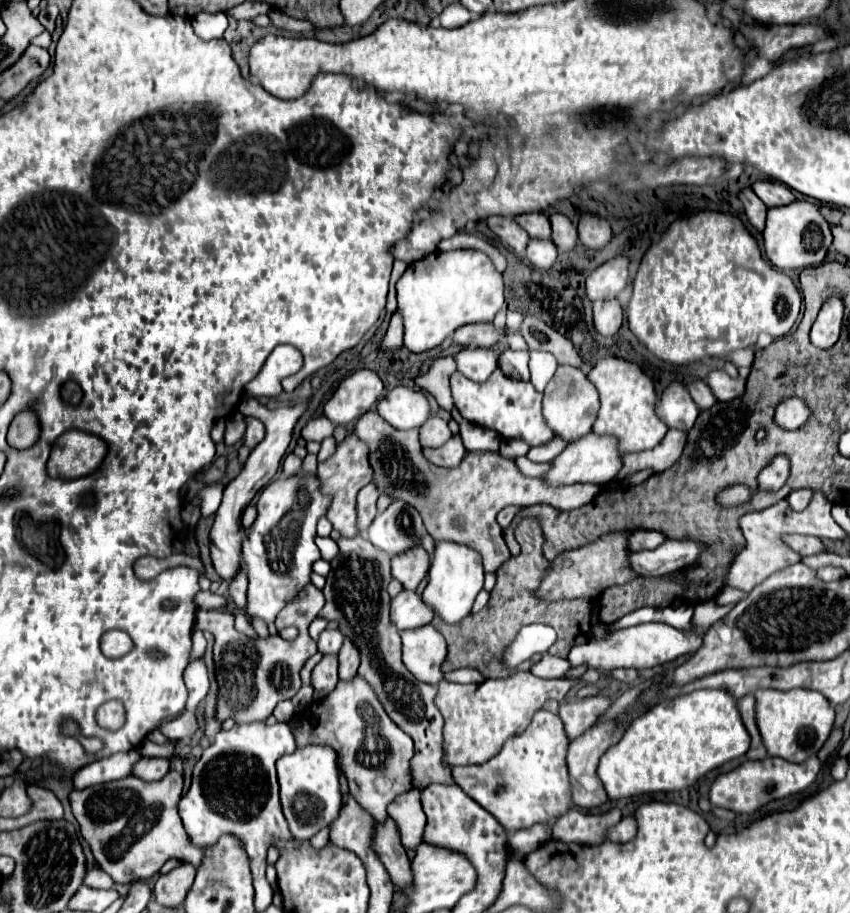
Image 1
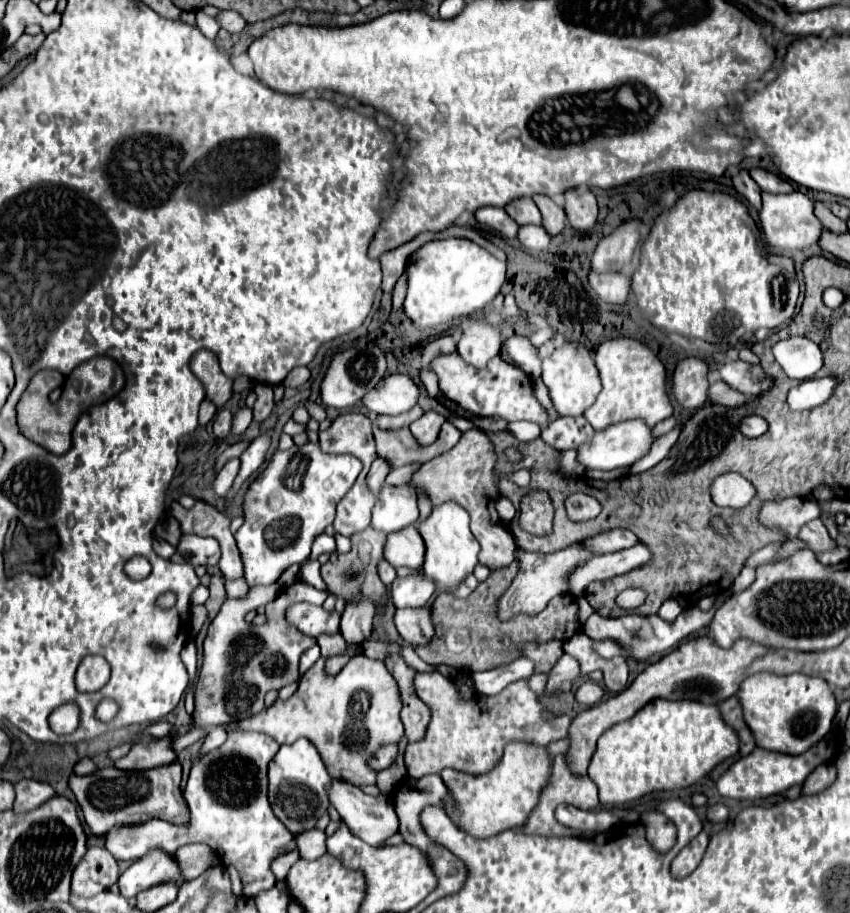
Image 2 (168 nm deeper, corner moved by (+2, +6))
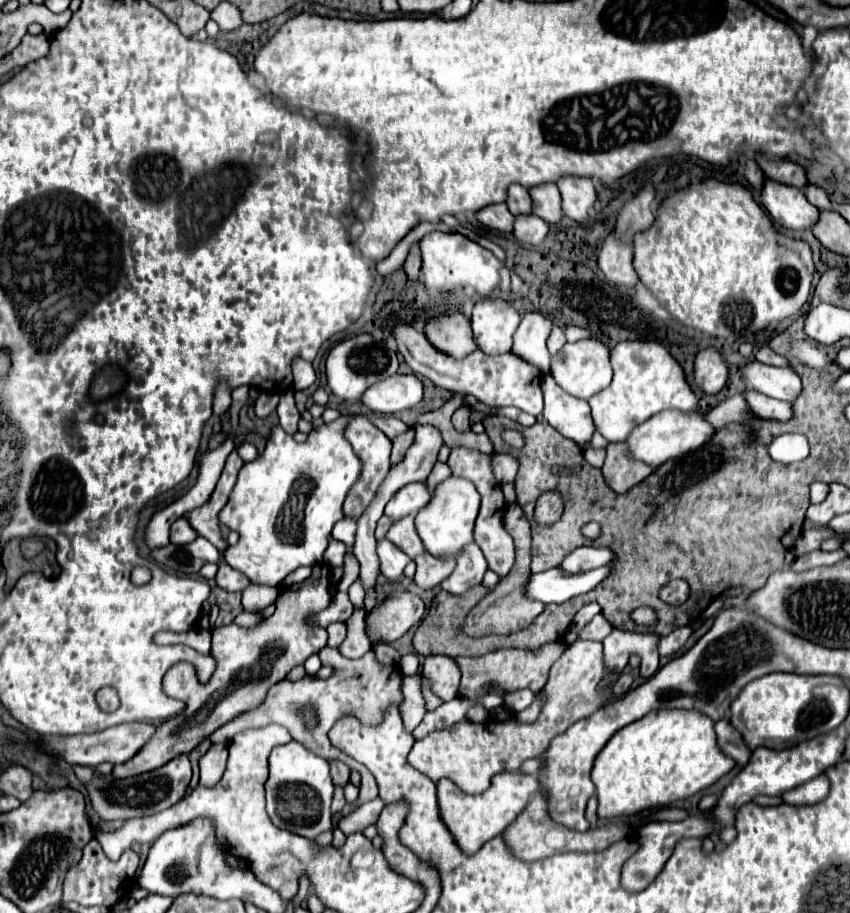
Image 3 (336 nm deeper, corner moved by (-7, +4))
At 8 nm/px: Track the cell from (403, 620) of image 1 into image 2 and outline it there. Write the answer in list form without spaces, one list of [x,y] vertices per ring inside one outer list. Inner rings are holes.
[[[421,568],[405,578],[395,578],[391,584],[393,602],[397,608],[423,608],[435,592],[435,582],[427,580]]]

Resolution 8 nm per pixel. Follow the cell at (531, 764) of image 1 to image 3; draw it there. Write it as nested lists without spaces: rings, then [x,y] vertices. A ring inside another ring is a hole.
[[[522,770],[500,772],[492,778],[492,784],[482,794],[464,794],[452,780],[442,778],[438,782],[438,798],[440,798],[440,812],[444,814],[444,824],[452,834],[456,834],[456,842],[466,854],[474,854],[484,846],[484,842],[500,836],[526,808],[530,796],[540,788],[540,778],[536,774],[524,774]]]

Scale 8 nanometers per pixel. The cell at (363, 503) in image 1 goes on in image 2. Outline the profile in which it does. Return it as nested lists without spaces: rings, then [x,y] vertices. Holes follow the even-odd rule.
[[[377,456],[377,460],[373,462],[373,466],[371,466],[369,474],[367,474],[369,488],[371,488],[373,492],[379,492],[389,472],[391,472],[391,466],[387,464],[387,460],[385,460],[385,458],[381,458],[381,456]]]

